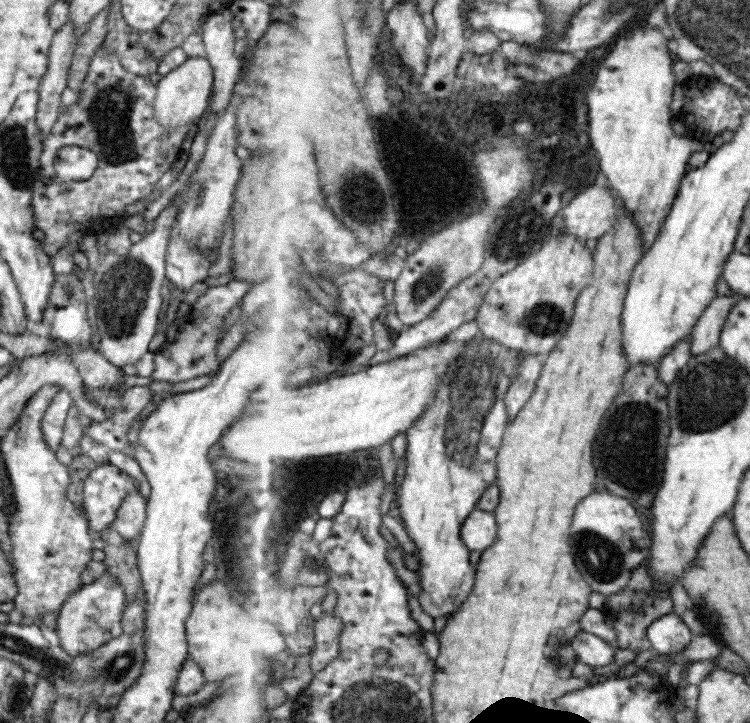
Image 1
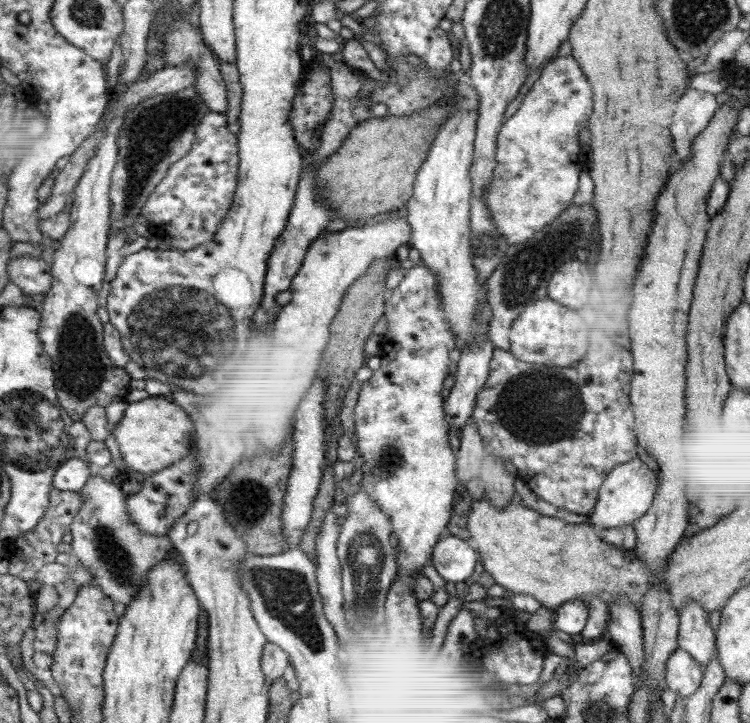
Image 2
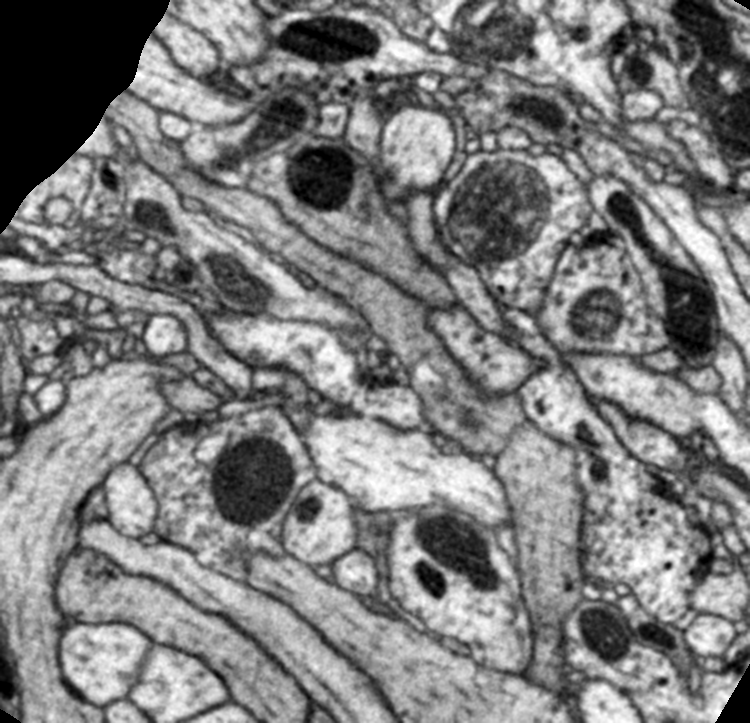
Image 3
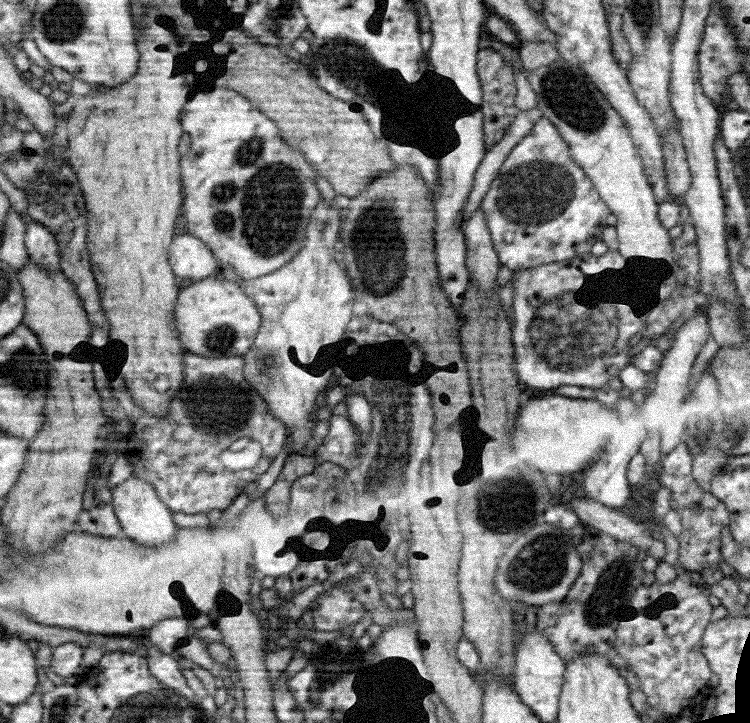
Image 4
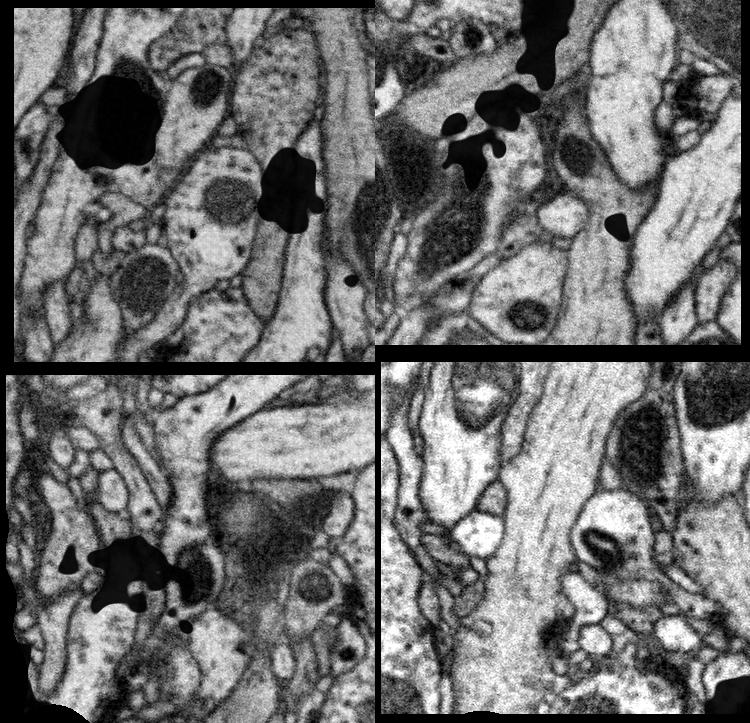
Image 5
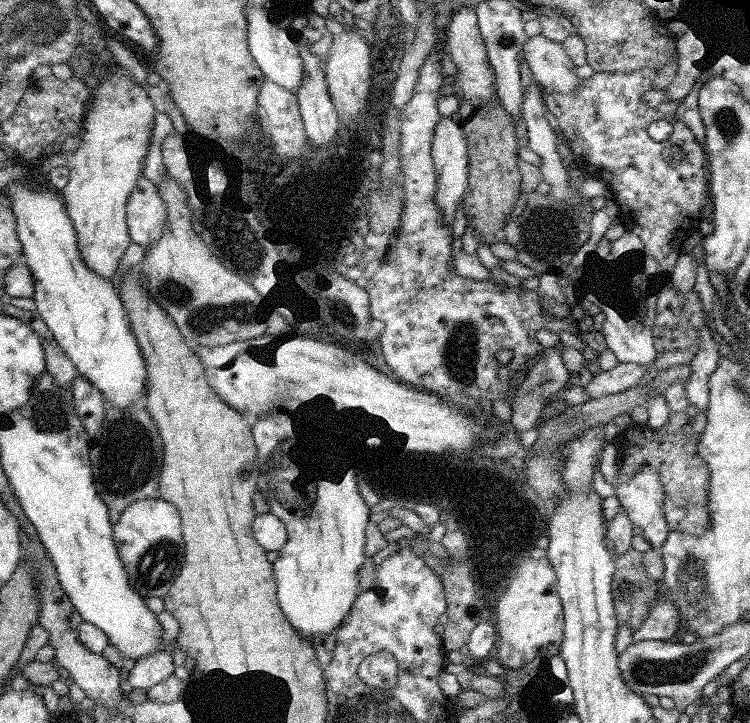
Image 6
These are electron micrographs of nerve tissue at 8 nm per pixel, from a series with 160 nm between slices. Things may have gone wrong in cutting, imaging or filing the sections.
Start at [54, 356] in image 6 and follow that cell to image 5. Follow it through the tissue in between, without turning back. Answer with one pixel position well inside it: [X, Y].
[710, 285]

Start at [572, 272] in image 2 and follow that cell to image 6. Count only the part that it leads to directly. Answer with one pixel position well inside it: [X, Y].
[146, 214]

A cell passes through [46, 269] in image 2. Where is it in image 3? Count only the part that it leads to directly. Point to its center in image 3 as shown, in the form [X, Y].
[640, 106]

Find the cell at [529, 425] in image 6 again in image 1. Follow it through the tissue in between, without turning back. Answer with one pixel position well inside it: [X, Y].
[192, 355]

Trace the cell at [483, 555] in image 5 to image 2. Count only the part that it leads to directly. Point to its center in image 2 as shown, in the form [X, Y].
[454, 561]

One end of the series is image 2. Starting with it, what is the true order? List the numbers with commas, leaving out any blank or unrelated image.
2, 3, 4, 5, 1, 6

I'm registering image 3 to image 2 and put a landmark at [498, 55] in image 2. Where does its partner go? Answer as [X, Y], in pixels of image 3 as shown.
[577, 623]

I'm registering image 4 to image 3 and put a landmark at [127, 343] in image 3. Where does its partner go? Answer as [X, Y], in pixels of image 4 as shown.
[257, 587]

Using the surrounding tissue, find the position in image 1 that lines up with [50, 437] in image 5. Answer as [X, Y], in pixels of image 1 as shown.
[43, 431]

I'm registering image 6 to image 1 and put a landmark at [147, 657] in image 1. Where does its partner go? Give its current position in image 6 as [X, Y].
[601, 650]

